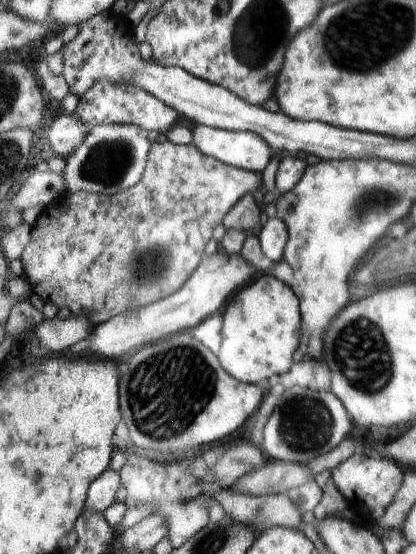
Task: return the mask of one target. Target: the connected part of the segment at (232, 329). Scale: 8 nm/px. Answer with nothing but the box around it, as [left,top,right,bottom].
[218,275,302,386]

